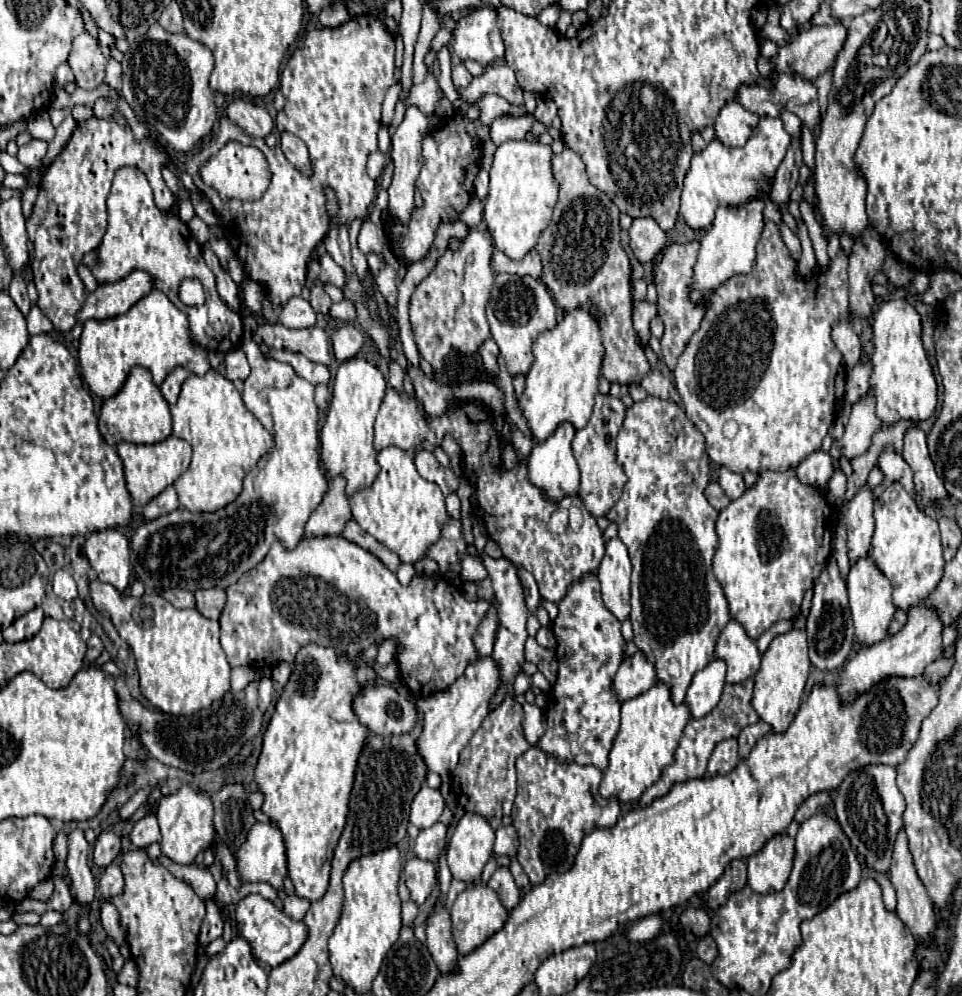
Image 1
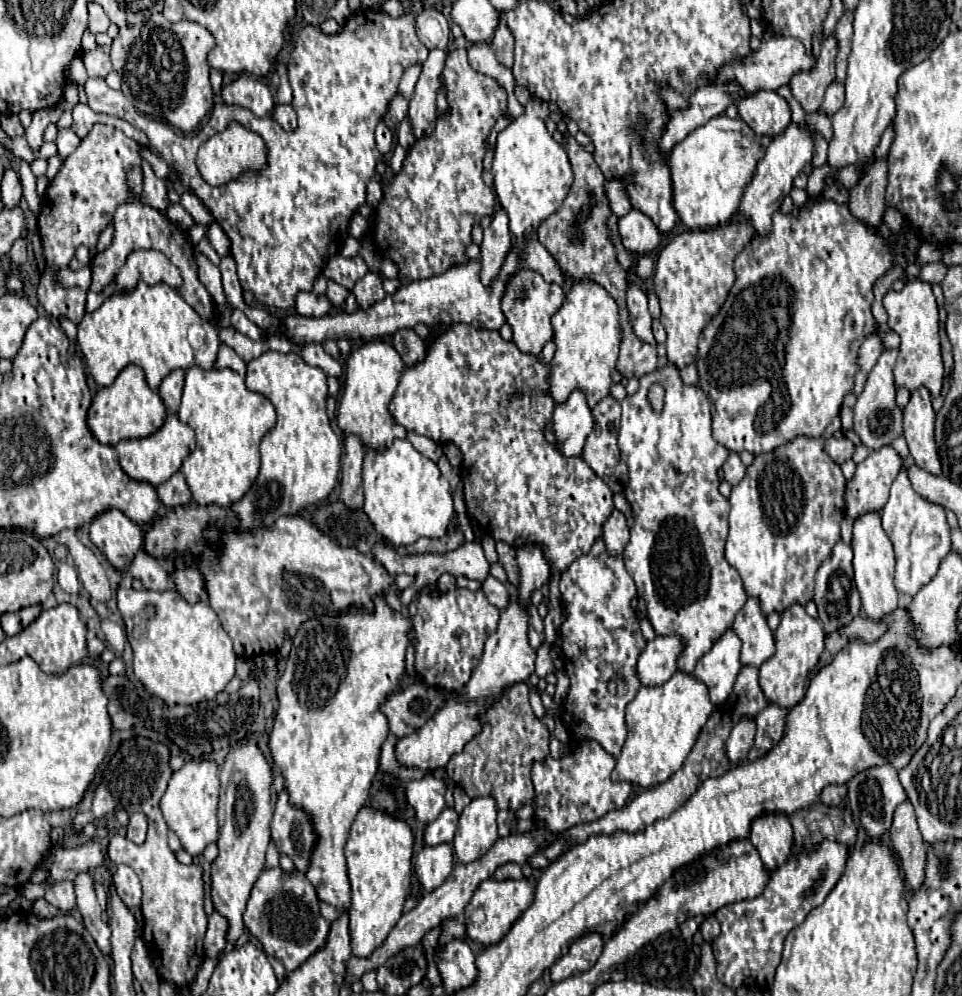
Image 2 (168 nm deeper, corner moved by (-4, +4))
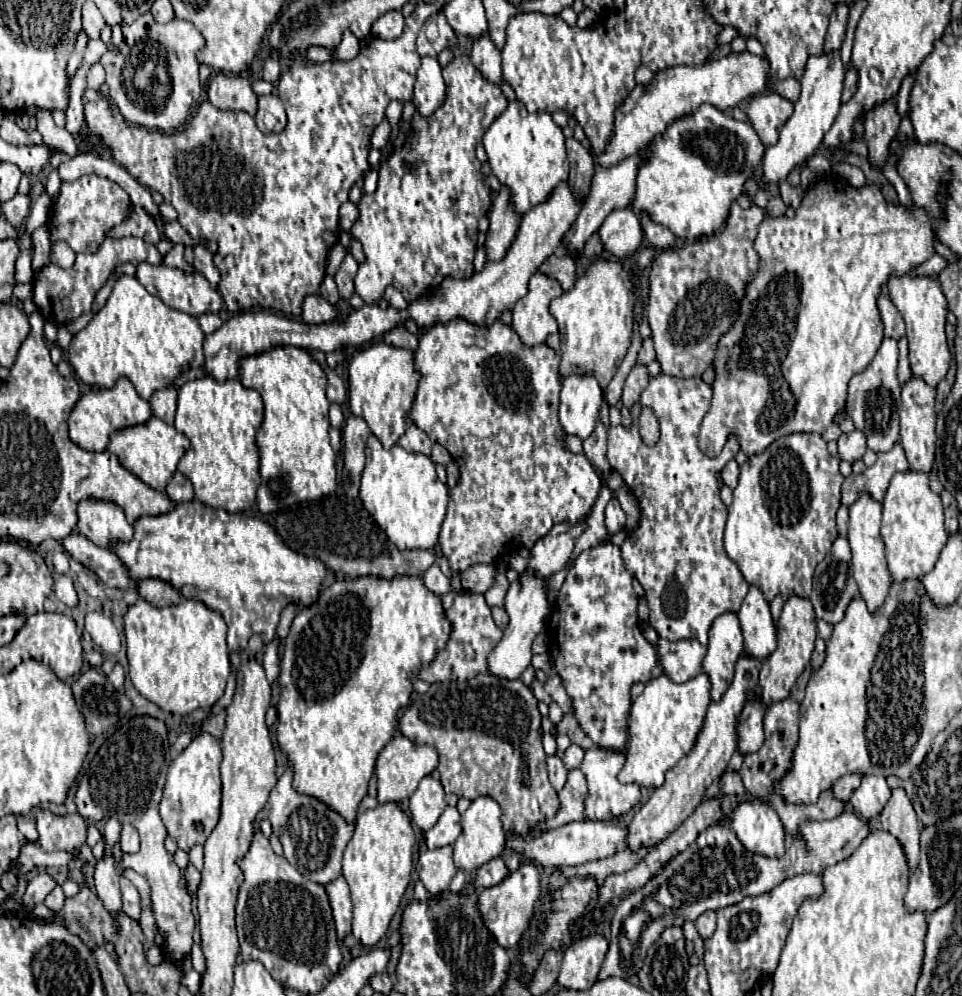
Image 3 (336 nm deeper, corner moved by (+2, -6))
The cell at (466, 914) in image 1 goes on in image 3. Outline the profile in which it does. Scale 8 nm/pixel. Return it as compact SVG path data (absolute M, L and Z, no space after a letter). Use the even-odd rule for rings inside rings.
M521 859L517 871L509 871L509 875L501 883L483 889L479 895L479 911L483 915L485 925L491 929L499 945L503 945L505 949L511 949L511 953L515 953L521 937L525 935L533 919L535 905L541 897L539 877L541 877L539 867L529 859Z

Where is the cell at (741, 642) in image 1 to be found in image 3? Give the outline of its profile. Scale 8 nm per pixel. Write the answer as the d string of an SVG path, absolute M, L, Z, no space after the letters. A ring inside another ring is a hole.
M751 585L747 597L741 603L737 617L743 629L745 649L751 649L751 653L755 653L755 657L759 659L771 655L777 647L777 631L769 611L769 603L759 587Z

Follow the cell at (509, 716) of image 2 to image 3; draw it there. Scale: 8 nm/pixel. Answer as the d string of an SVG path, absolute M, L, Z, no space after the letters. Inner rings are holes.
M481 673L481 675L475 675L473 679L467 679L465 687L463 687L463 681L453 681L453 683L433 683L431 689L421 695L417 699L417 703L411 703L405 713L401 715L401 721L399 721L399 729L401 733L411 739L413 743L419 743L419 745L431 745L435 747L435 751L439 753L439 773L441 773L441 783L445 787L445 793L455 793L457 797L465 797L465 799L477 799L481 795L489 795L493 797L499 805L501 805L501 811L503 811L503 827L507 833L517 833L517 835L527 835L527 833L533 833L535 831L535 825L537 823L543 823L551 817L555 817L557 809L559 809L559 797L557 797L557 791L551 787L549 779L547 779L547 765L545 765L545 751L543 751L543 745L541 745L541 713L537 709L537 699L535 695L531 693L531 689L527 685L523 685L523 681L509 681L509 679L501 679L501 677L495 677L491 673ZM513 733L521 733L517 737L517 743L513 741Z

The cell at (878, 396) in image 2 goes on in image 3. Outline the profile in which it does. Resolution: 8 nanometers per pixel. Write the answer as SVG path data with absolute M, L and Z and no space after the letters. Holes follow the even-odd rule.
M885 337L881 347L877 349L877 355L873 357L873 361L861 371L855 373L849 381L849 397L847 397L847 411L855 423L855 429L863 429L863 433L867 433L867 447L873 451L887 451L891 449L891 445L895 445L895 441L899 439L899 407L901 407L901 383L897 379L897 357L899 357L899 349L897 349L897 339Z

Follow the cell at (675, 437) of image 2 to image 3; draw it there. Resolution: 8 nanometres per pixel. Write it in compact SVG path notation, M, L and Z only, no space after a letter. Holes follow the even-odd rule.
M659 375L659 377L653 377L653 379L649 379L649 385L647 385L647 389L641 393L641 399L639 399L639 403L635 403L633 405L633 409L631 409L631 417L633 417L633 427L631 429L625 429L623 425L617 425L617 427L609 427L609 443L607 443L607 447L609 447L609 451L607 451L607 459L609 459L609 463L611 463L611 467L615 469L615 471L619 471L621 473L621 477L625 479L625 483L627 483L627 487L635 493L635 497L639 499L639 507L641 507L641 519L639 519L639 527L623 541L623 545L621 545L621 553L623 553L623 561L625 561L625 565L627 565L627 569L631 571L631 575L633 577L637 577L639 579L639 583L643 585L643 589L645 589L645 599L647 599L647 603L649 603L649 623L655 627L655 631L659 633L659 637L661 639L667 639L667 641L681 641L681 639L697 639L701 645L707 645L707 631L709 631L709 627L711 627L711 621L719 615L719 613L725 613L727 609L731 609L731 611L737 611L739 609L739 605L743 603L743 599L745 599L745 595L747 595L747 591L749 591L749 583L745 581L745 577L743 577L743 573L739 571L739 567L737 567L737 563L733 561L733 559L729 559L729 555L727 555L727 551L725 551L725 547L723 547L723 527L725 527L725 521L727 521L727 507L725 507L725 503L721 501L721 497L719 497L719 483L717 483L717 471L721 471L735 455L737 455L737 451L739 451L739 441L737 441L737 437L729 437L729 441L725 443L725 447L723 447L723 451L721 451L721 455L719 457L715 457L715 459L709 459L705 453L701 453L699 451L699 447L697 447L697 433L699 433L699 425L701 425L701 419L703 419L703 415L707 413L707 409L709 409L709 403L711 403L711 397L713 397L713 389L711 389L711 385L707 385L701 377L693 377L693 379L679 379L679 377L671 377L671 375ZM643 407L649 407L651 411L653 411L653 415L657 417L657 421L659 421L659 427L661 427L661 437L659 437L659 441L655 443L655 445L645 445L643 441L641 441L641 435L639 435L639 413L641 413L641 409Z

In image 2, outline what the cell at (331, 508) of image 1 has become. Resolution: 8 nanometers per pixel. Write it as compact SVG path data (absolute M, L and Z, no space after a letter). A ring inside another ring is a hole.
M355 435L345 437L345 451L341 455L341 493L339 501L345 503L347 509L363 507L363 491L361 491L361 465L365 451Z

